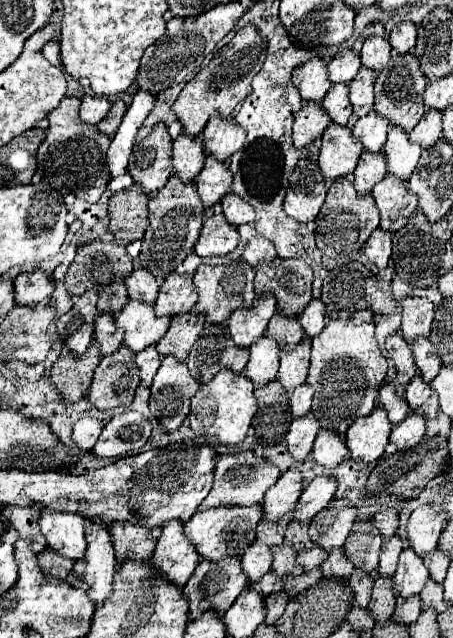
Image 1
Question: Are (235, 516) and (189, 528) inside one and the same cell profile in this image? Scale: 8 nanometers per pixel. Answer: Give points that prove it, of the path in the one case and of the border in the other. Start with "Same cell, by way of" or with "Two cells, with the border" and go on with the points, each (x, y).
Same cell, by way of (212, 520)

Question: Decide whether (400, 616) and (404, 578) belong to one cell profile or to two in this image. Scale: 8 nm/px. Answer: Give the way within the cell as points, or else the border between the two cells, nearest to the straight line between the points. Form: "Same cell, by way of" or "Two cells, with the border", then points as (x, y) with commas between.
Two cells, with the border (398, 597), (408, 600), (419, 596)

